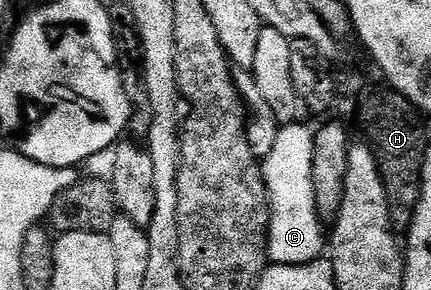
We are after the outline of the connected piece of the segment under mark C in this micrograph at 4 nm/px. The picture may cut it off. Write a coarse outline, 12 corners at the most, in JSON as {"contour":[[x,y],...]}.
{"contour":[[280,129],[263,160],[274,264],[322,259],[313,133]]}

